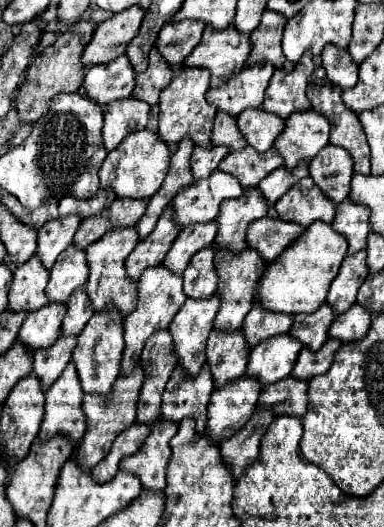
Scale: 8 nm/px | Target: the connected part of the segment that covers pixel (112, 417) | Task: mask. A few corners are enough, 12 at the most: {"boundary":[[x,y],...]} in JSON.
{"boundary":[[119,373],[107,397],[85,393],[87,431],[75,449],[83,469],[133,425],[145,373]]}

